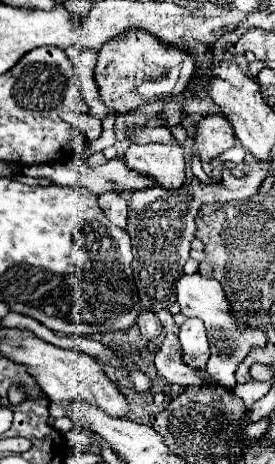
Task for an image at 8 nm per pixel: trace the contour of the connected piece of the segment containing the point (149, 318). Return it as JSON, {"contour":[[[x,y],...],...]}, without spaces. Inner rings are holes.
{"contour":[[[145,310],[145,312],[141,312],[141,314],[137,316],[137,326],[139,326],[141,334],[143,334],[145,338],[149,338],[149,340],[155,338],[155,336],[159,336],[159,334],[163,332],[157,314],[153,314],[151,310]]]}

